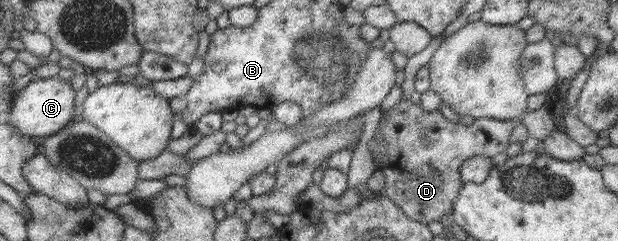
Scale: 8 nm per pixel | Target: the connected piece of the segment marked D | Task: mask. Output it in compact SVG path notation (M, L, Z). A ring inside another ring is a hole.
M400 99L400 101L395 104L393 107L391 107L389 110L383 111L383 114L387 115L387 119L384 122L382 118L379 121L379 125L382 125L381 129L381 135L383 135L383 141L385 141L385 157L381 159L379 163L377 163L376 159L374 159L374 163L376 164L376 170L380 170L383 172L384 181L385 181L385 189L380 190L379 192L373 193L373 191L369 191L367 187L365 187L366 182L362 182L361 184L358 184L355 186L355 188L360 192L360 198L361 199L368 199L377 197L379 195L383 195L384 197L390 198L398 207L403 214L407 215L407 219L413 220L416 222L421 222L421 224L429 224L429 222L436 222L441 219L443 215L449 215L451 213L451 205L452 202L455 200L455 197L457 196L459 189L462 185L462 180L458 178L457 176L457 169L459 168L459 165L466 159L472 156L482 156L482 157L493 157L496 154L499 154L500 152L504 152L504 150L507 148L507 145L510 143L510 134L511 130L513 130L513 127L520 122L522 117L519 117L517 119L509 119L506 121L500 121L497 119L474 119L474 121L469 125L462 125L461 123L451 123L450 121L447 121L444 117L441 116L441 113L439 110L434 110L433 112L425 112L422 108L420 103L410 103L409 99ZM421 134L425 134L427 137L427 141L423 142L421 141Z

